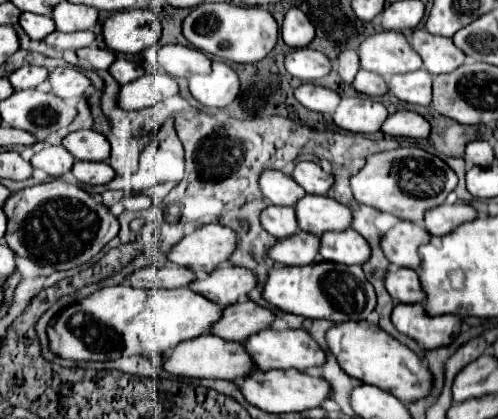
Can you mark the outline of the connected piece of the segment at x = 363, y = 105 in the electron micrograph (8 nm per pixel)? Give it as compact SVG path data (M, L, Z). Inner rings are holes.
M342 97L332 119L340 129L352 133L376 133L386 115L388 111L380 101L370 97Z

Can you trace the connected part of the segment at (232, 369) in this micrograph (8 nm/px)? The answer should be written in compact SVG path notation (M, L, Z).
M200 335L188 341L180 341L168 357L164 357L162 363L164 371L176 377L188 377L188 379L240 379L252 369L252 361L244 349L242 343L236 341L224 341L216 335Z

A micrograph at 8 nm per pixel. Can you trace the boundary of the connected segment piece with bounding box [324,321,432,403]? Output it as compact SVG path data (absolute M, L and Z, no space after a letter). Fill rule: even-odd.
M348 321L348 323L330 327L324 337L326 337L326 345L330 353L336 357L338 365L344 367L344 373L348 373L350 377L360 379L362 383L372 383L406 403L412 403L428 395L430 383L432 383L432 375L428 367L422 365L416 353L412 353L406 345L398 343L378 325L368 321L364 323Z

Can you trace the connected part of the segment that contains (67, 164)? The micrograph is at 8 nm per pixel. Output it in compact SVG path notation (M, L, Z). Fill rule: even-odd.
M48 145L42 151L38 151L30 163L42 171L46 171L50 177L60 177L68 173L74 165L74 157L62 147L62 145Z

